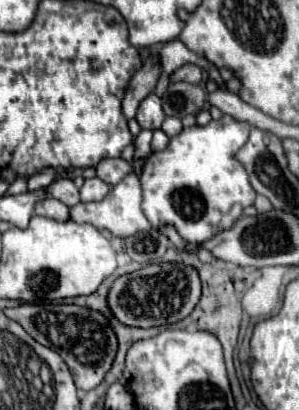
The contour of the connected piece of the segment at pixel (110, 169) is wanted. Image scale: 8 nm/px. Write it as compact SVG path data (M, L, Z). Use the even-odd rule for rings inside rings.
M102 159L98 165L96 165L96 173L98 177L108 183L108 185L116 185L120 183L128 173L132 171L132 165L126 163L124 159Z

